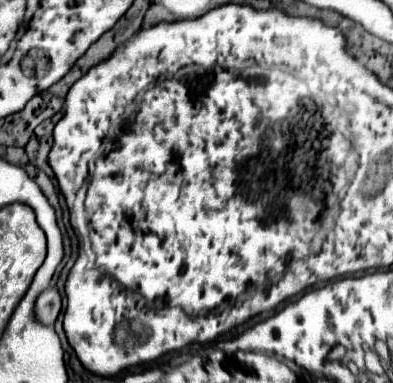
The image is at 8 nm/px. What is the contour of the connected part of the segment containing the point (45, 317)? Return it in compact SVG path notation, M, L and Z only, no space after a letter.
M47 288L39 294L35 302L35 318L47 326L51 326L61 312L61 296L57 288Z

